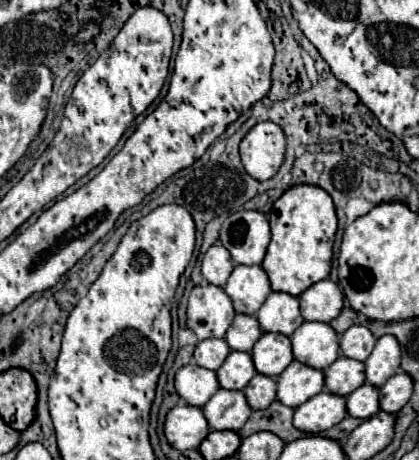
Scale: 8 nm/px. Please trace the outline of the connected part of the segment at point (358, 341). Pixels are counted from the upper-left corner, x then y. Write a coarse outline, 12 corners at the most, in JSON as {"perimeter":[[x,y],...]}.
{"perimeter":[[366,325],[340,335],[342,355],[366,361],[376,337]]}

